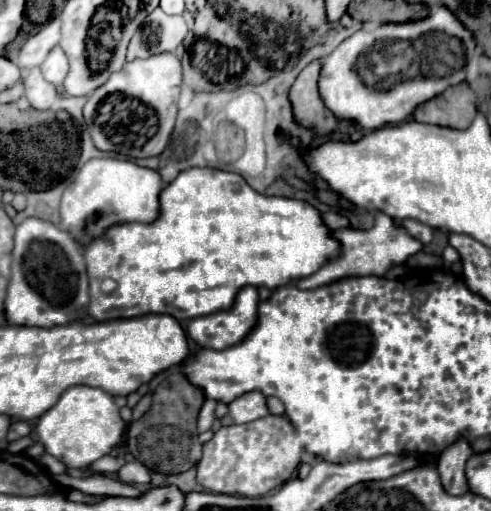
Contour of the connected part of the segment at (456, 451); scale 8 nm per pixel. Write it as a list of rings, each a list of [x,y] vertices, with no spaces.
[[[457,439],[451,443],[439,457],[437,469],[441,475],[441,483],[447,493],[451,495],[463,495],[467,493],[467,483],[465,483],[465,463],[473,455],[473,449],[467,439]]]

